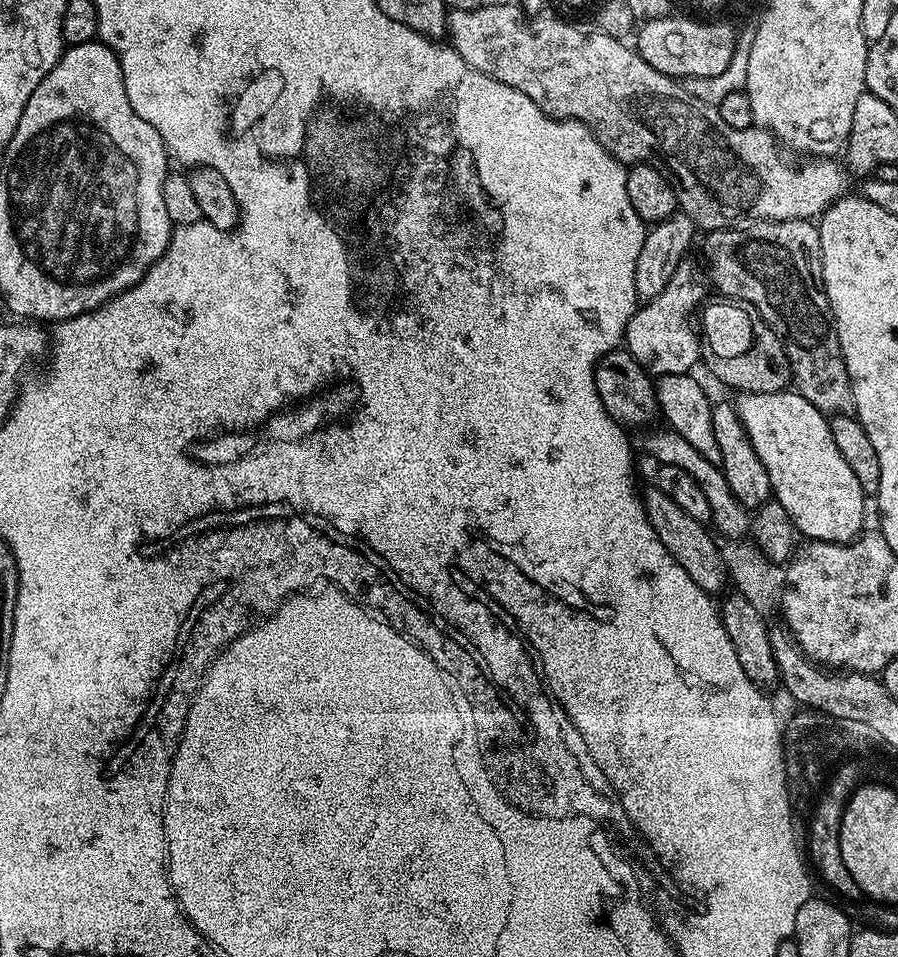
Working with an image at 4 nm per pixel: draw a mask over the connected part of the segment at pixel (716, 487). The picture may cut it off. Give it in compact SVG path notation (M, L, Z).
M671 430L663 431L652 432L645 438L645 450L656 459L657 465L678 466L678 470L686 470L686 474L690 474L690 478L694 478L694 482L702 486L702 494L706 494L706 502L710 502L711 523L716 524L715 531L728 540L743 541L750 532L750 512L742 506L742 502L738 502L738 498L726 482L724 473L717 465L706 462L706 458L702 458L702 454L698 454L698 450L694 450L694 446L690 446L690 442L682 438L682 434Z

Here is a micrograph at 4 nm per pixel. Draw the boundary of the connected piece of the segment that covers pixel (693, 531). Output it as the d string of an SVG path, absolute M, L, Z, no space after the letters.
M649 486L645 492L643 489L642 503L649 526L658 534L662 546L670 550L678 566L682 566L682 570L686 570L686 574L690 574L704 592L717 594L722 591L724 583L727 585L730 579L717 537L711 531L707 532L709 529L705 524L690 518L690 514L686 514L686 510L682 510L682 506L678 506L678 502L674 502L674 498L667 496L661 488Z

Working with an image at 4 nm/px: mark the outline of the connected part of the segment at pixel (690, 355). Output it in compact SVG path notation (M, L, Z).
M685 258L666 290L662 290L662 294L654 299L641 303L624 330L623 343L626 350L653 378L666 374L691 373L696 360L698 364L701 359L702 340L694 327L691 312L695 313L705 303L704 295L710 292L710 288L705 273L701 269L700 272L691 264L691 259Z

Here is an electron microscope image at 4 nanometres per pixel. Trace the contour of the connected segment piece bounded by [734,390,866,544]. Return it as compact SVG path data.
M795 390L782 392L741 392L735 397L736 413L746 426L746 434L750 434L750 442L754 442L754 450L758 458L762 458L762 466L766 466L766 474L770 474L770 486L775 500L786 506L786 514L794 522L797 533L808 540L821 540L831 544L849 544L865 531L864 500L866 494L862 486L858 486L858 478L854 470L842 458L838 446L834 446L834 438L830 434L829 417L825 416L806 398L802 398Z

